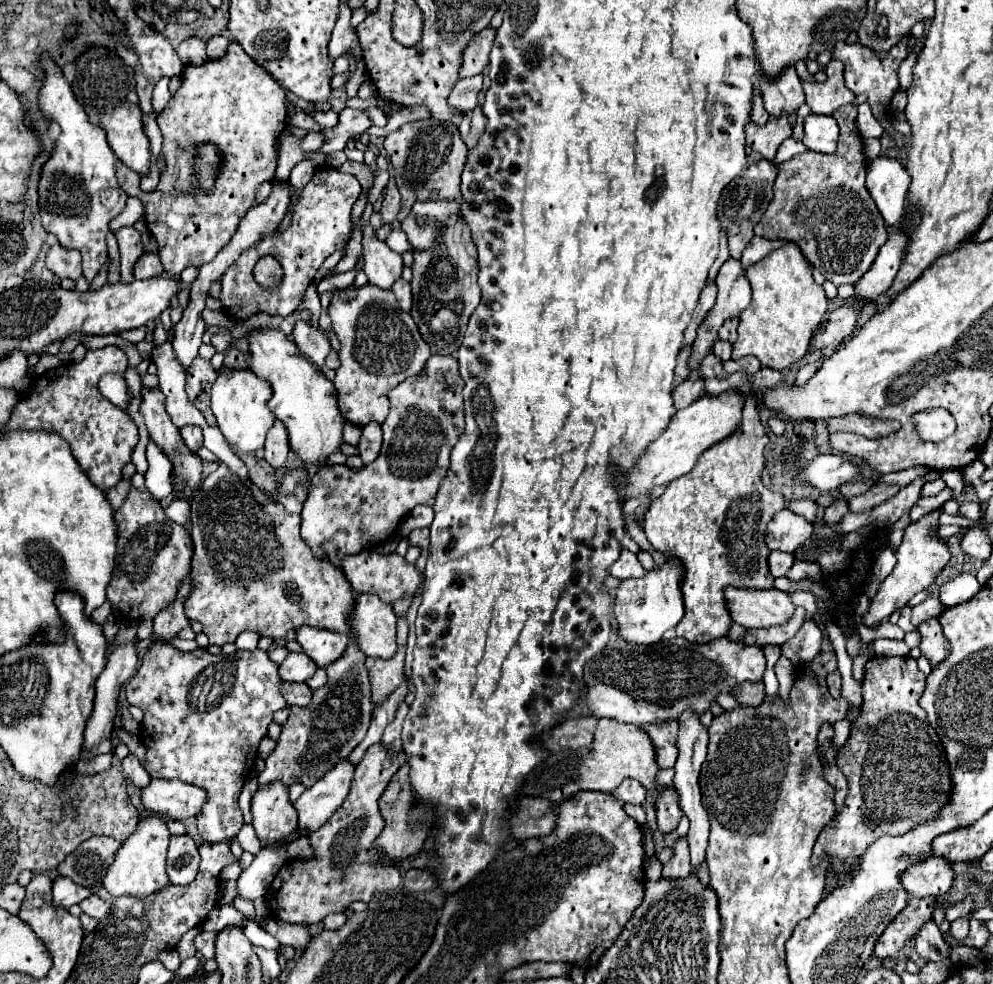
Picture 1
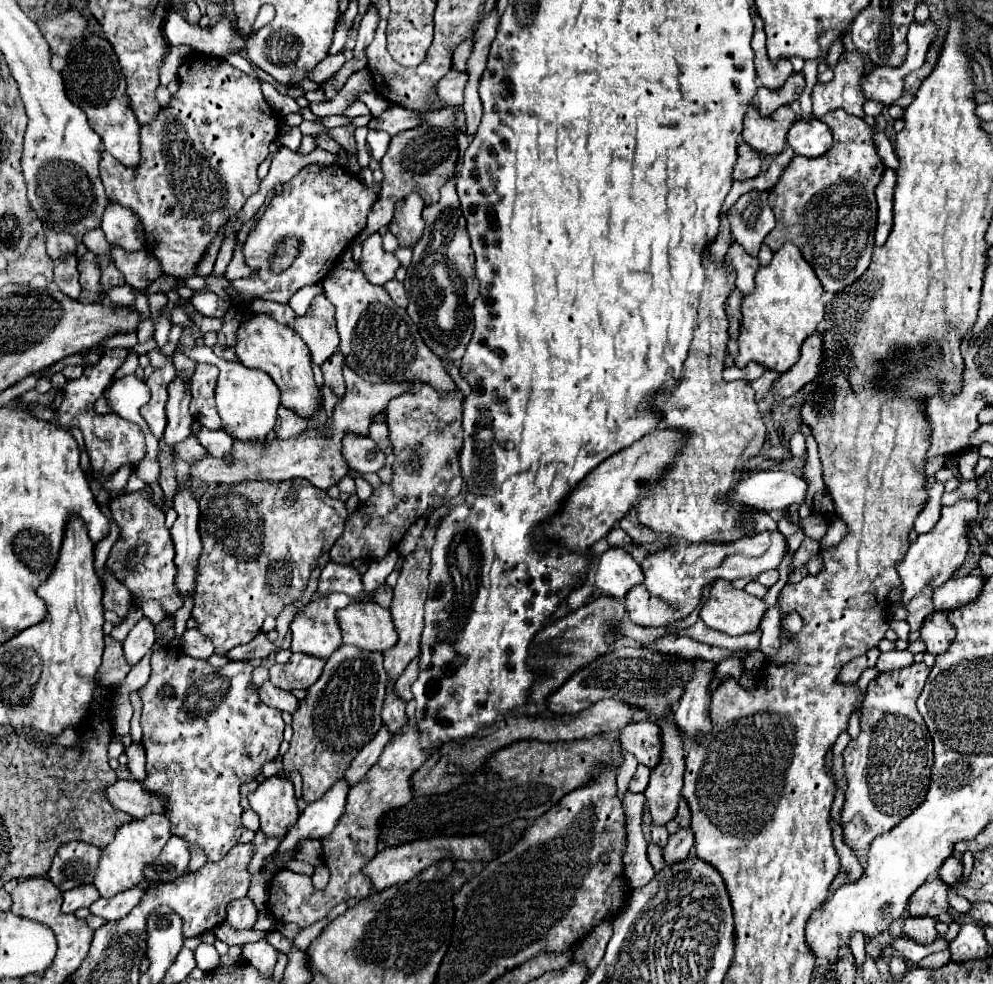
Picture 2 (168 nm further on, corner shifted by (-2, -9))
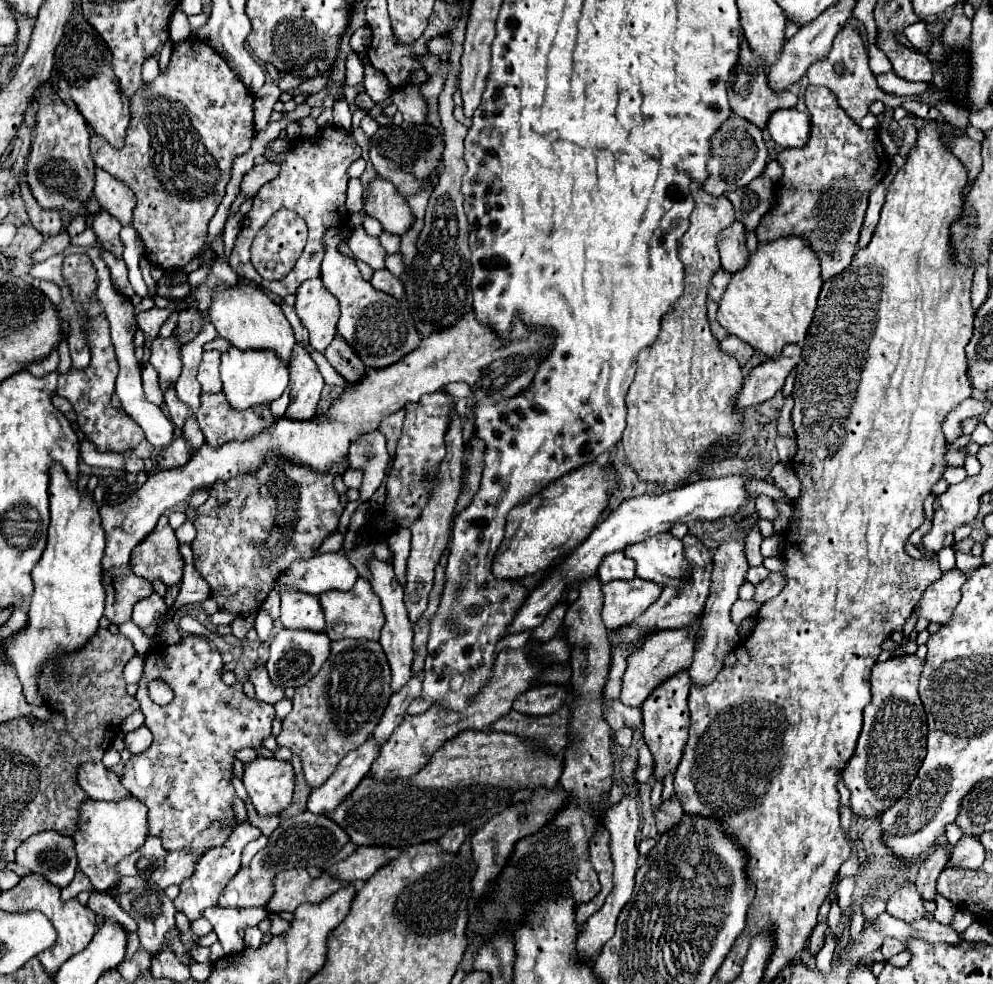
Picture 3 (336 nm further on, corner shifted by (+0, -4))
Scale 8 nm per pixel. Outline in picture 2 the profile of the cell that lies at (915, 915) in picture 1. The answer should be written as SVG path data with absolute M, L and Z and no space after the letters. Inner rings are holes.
M938 879L926 881L926 885L922 885L922 889L918 889L918 893L914 893L914 897L910 897L910 905L908 905L908 915L910 917L938 917L940 913L948 911L948 885L942 885Z

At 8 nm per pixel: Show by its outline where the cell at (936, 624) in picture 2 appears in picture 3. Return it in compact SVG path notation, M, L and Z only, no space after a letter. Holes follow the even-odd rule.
M958 568L942 572L940 580L930 584L916 604L916 614L932 622L946 624L952 618L952 610L960 602L960 588L966 582L966 574Z

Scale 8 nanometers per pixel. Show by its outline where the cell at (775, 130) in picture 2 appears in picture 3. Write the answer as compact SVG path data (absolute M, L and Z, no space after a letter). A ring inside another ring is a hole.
M742 38L740 42L740 54L738 60L730 72L730 80L728 80L728 100L730 100L730 108L734 114L744 116L746 120L752 120L752 124L756 124L758 128L766 128L768 116L778 110L778 108L792 108L796 106L796 94L794 92L774 92L768 86L768 66L764 62L764 56L756 54L750 44L746 42L746 38Z

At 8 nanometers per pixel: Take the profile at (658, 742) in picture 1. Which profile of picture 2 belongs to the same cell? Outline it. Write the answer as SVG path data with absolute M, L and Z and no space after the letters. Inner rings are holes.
M636 721L620 729L622 743L626 743L626 751L630 751L638 763L648 769L656 769L662 759L662 731L654 721Z

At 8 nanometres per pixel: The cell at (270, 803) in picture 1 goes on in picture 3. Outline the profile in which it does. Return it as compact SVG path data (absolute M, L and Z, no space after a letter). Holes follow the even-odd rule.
M256 756L244 766L242 782L260 816L282 814L292 802L294 768L290 762Z

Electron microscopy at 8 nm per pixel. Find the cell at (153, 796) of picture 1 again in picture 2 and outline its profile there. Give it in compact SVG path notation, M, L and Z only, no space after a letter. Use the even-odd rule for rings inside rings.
M118 779L110 789L108 797L114 807L130 813L132 817L148 817L154 813L166 813L166 801L154 793L144 791L138 781L122 781Z

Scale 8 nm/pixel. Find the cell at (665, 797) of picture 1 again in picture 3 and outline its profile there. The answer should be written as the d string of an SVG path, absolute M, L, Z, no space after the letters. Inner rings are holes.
M688 670L676 672L672 678L664 680L662 684L658 684L658 688L652 690L652 694L644 700L642 704L642 716L644 716L644 742L650 748L654 760L656 760L656 768L654 768L654 776L664 778L666 774L674 772L684 744L688 740L688 726L690 726L690 714L688 714L688 690L690 690L690 676Z

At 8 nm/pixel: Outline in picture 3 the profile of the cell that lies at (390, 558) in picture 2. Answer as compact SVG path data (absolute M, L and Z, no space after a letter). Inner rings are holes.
M284 592L282 594L282 616L280 622L284 628L300 628L322 632L326 628L324 612L316 596L304 592Z

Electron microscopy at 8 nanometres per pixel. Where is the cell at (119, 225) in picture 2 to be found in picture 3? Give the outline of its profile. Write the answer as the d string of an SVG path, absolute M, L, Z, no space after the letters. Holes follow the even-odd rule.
M96 168L94 196L98 198L100 208L104 208L116 220L120 220L122 226L128 226L132 222L132 210L136 204L134 192L102 168Z

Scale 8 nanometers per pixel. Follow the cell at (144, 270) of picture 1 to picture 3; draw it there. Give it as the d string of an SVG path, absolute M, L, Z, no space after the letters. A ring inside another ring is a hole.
M100 210L100 212L94 214L92 230L98 236L98 240L102 242L102 246L108 252L112 252L116 258L122 258L122 250L124 250L124 246L122 246L122 242L118 238L120 228L122 228L122 224L116 218L112 218L106 210Z

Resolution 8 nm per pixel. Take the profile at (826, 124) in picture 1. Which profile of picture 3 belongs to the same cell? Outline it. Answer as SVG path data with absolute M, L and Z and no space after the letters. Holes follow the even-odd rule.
M796 108L776 110L768 118L766 130L770 138L784 148L804 146L804 140L808 140L808 114Z

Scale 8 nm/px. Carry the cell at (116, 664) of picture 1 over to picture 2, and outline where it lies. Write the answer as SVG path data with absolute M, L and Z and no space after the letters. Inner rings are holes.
M142 619L136 623L136 627L128 633L124 641L124 657L128 665L136 665L154 645L156 635L154 635L154 625L148 619Z

